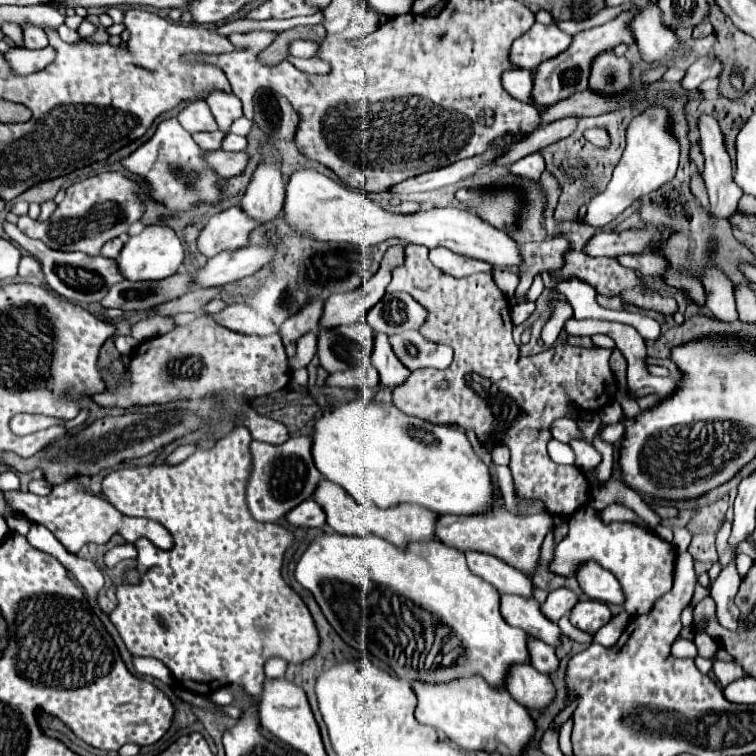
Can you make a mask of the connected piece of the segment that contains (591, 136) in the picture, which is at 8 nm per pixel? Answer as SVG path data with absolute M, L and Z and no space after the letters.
M590 128L590 130L584 132L584 138L598 148L608 148L610 146L610 136L608 136L606 128Z

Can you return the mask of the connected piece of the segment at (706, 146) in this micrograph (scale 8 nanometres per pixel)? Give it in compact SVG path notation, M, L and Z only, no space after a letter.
M702 116L698 122L698 132L704 156L702 176L710 196L710 212L718 218L728 218L736 210L742 190L732 178L732 164L724 148L720 126L712 116Z

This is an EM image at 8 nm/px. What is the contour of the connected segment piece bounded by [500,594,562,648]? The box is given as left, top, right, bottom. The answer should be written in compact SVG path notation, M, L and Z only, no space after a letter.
M504 594L500 598L500 612L510 626L526 630L532 638L538 638L552 648L562 646L558 624L544 618L540 604L534 598L508 598Z

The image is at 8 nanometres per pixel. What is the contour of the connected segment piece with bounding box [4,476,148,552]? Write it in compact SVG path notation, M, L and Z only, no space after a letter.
M72 476L64 484L53 486L52 492L48 496L38 496L38 494L22 492L22 490L6 492L4 496L6 496L6 504L8 504L10 512L24 514L30 522L46 526L64 544L64 548L68 552L78 552L88 542L104 544L116 532L120 532L126 542L136 542L136 538L140 538L140 536L146 534L144 528L146 528L148 520L144 520L144 518L132 518L132 516L116 512L108 502L104 502L98 496L92 496L80 484L78 476Z

